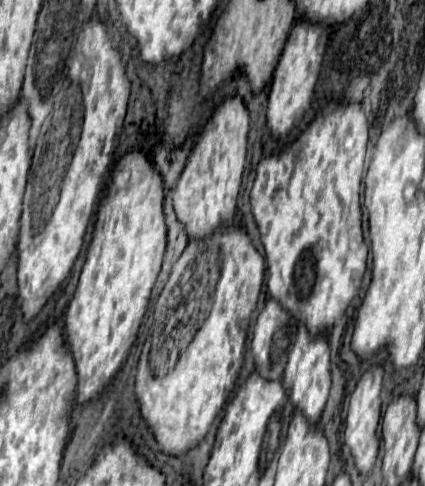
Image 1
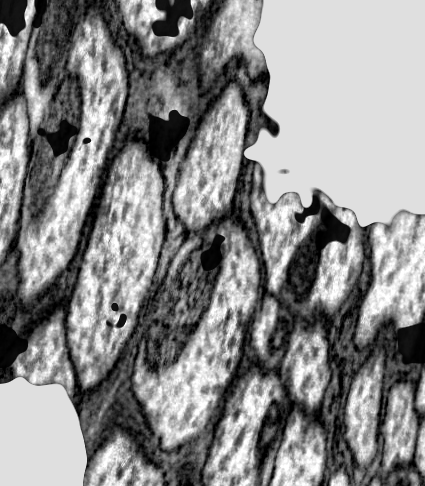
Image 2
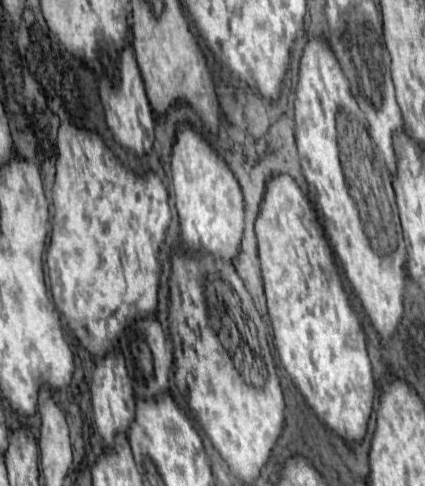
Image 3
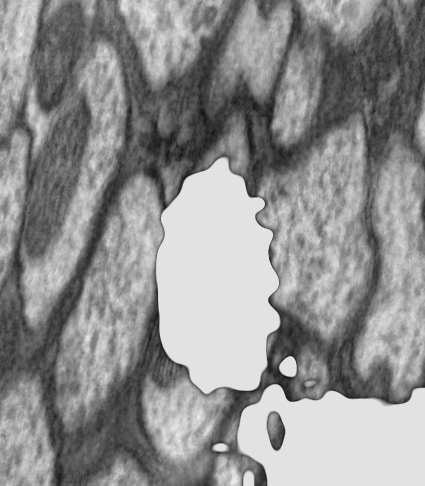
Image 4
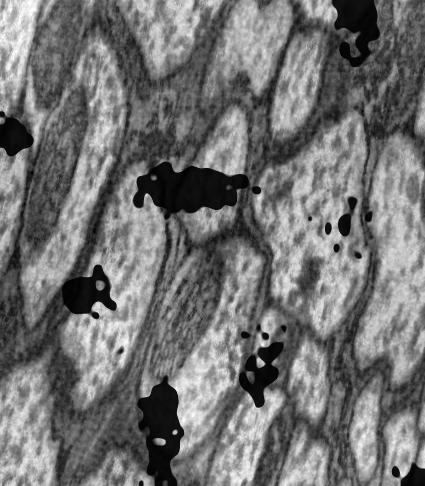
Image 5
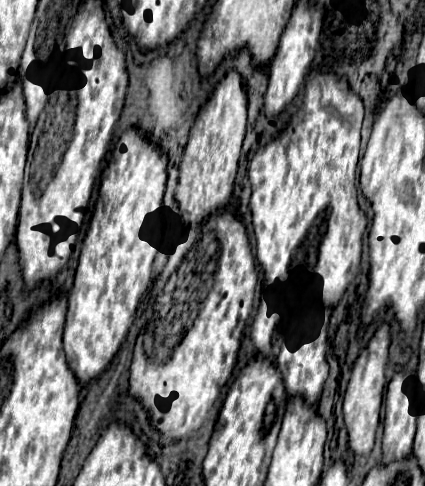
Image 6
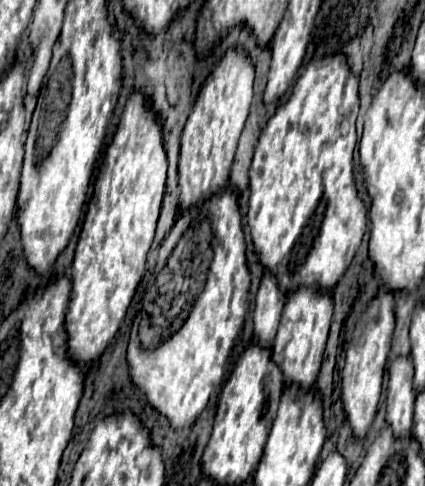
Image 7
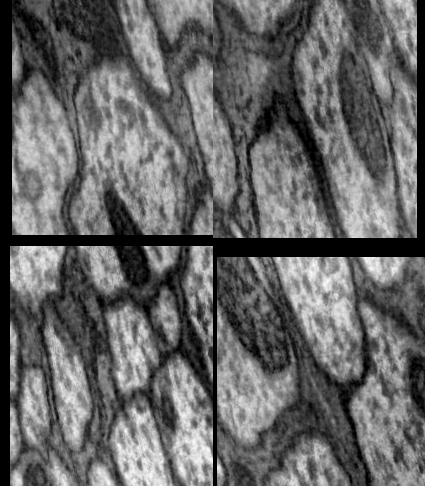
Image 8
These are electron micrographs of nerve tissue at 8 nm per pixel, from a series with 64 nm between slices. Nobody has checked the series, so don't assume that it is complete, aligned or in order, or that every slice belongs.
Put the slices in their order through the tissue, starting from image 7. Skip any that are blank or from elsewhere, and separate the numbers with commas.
7, 8, 6, 2, 1, 5, 4, 3

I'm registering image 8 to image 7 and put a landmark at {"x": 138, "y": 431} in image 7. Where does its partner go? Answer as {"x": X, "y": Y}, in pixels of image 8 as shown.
{"x": 290, "y": 444}

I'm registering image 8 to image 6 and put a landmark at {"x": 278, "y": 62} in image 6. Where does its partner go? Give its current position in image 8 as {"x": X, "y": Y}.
{"x": 157, "y": 54}

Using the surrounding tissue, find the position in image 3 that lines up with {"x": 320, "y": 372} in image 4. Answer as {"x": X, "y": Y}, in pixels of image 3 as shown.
{"x": 104, "y": 372}

